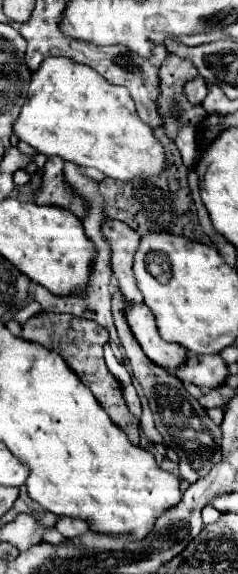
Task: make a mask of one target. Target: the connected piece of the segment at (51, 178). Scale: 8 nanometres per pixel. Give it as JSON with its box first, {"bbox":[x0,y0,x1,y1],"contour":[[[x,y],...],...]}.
{"bbox":[35,157,85,217],"contour":[[[49,157],[43,167],[43,185],[37,191],[35,203],[39,205],[59,205],[75,213],[77,217],[85,215],[85,201],[79,199],[63,179],[63,159]]]}

